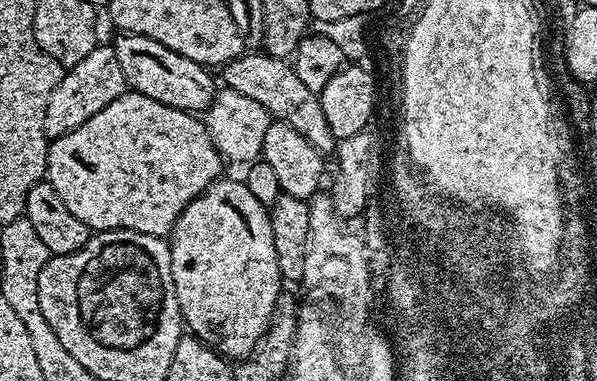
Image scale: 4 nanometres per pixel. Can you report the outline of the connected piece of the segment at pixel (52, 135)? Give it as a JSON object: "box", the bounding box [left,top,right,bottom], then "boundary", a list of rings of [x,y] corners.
{"box":[45,47,127,139],"boundary":[[[96,47],[78,65],[70,68],[64,74],[61,83],[47,105],[47,119],[45,120],[45,135],[50,139],[64,139],[79,127],[83,127],[103,107],[107,107],[115,99],[122,97],[127,91],[127,82],[123,71],[119,67],[112,48]]]}

